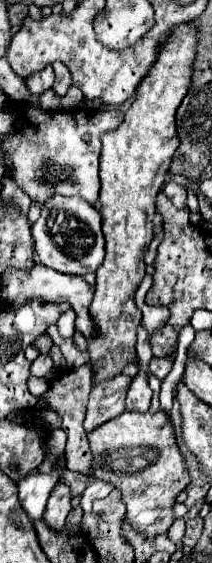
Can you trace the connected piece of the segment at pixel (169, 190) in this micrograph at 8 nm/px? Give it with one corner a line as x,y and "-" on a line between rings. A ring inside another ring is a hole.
167,181
167,183
163,185
163,193
171,199
171,203
173,203
175,207
187,207
187,205
185,205
185,203
187,203
187,191
185,191
185,187
181,187
181,185
173,183
173,181

